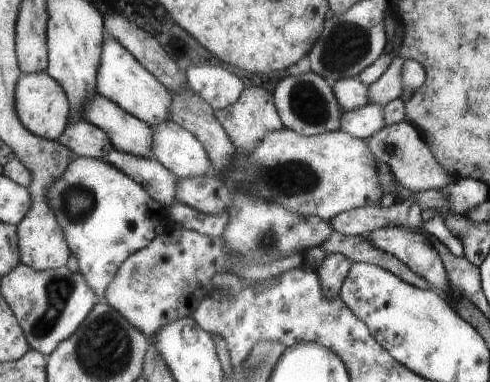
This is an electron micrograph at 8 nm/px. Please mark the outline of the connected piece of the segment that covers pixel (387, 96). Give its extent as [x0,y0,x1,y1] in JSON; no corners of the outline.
[367,57,407,107]

